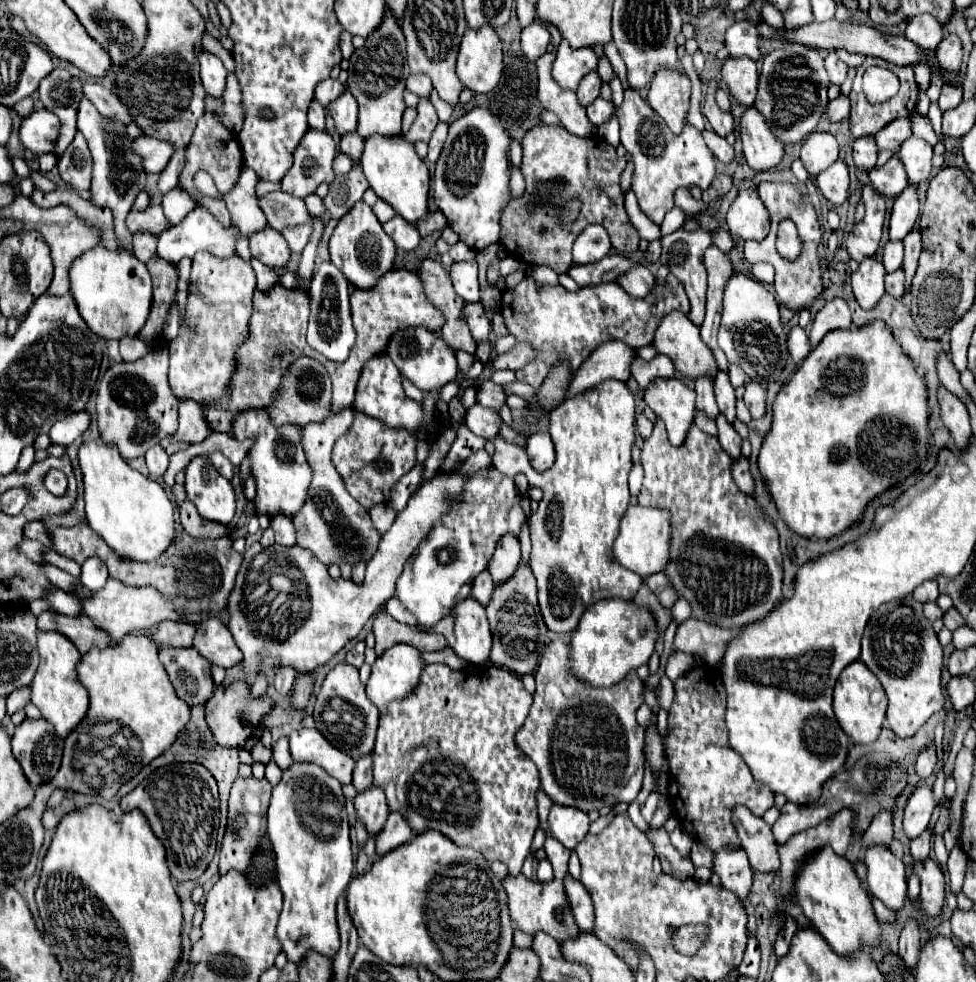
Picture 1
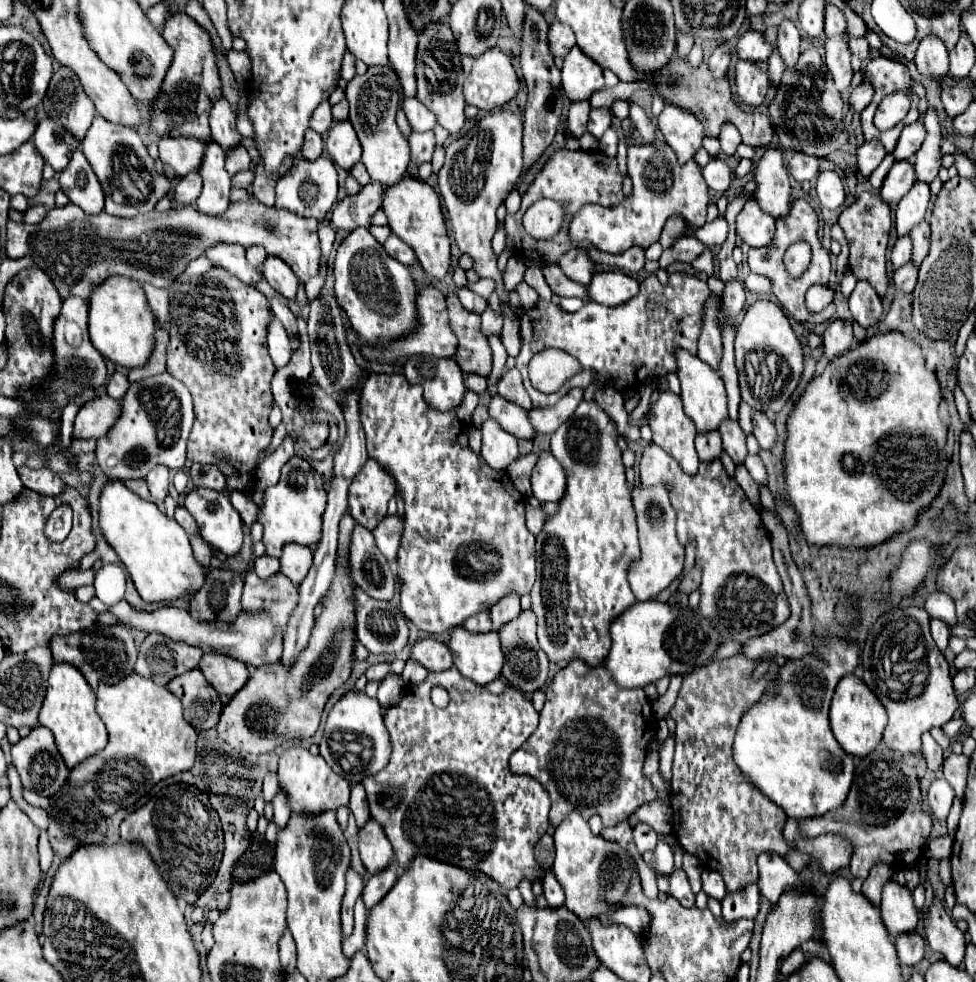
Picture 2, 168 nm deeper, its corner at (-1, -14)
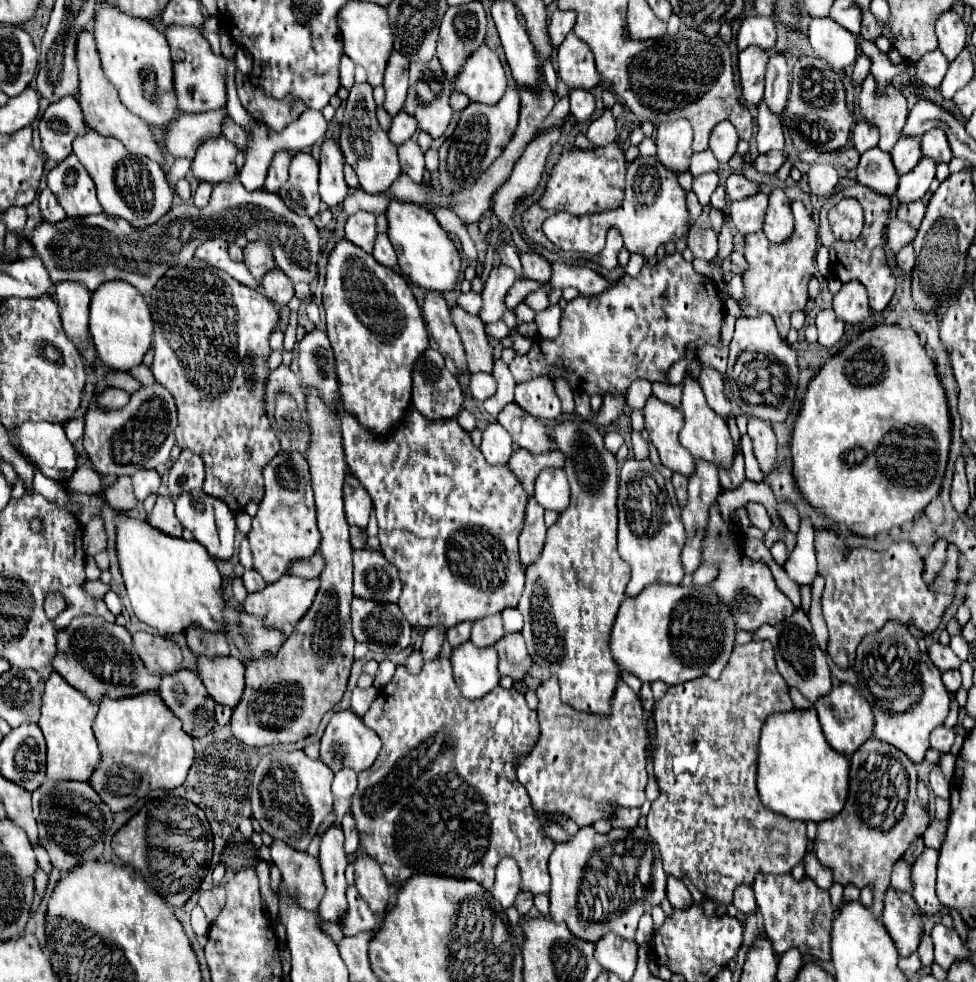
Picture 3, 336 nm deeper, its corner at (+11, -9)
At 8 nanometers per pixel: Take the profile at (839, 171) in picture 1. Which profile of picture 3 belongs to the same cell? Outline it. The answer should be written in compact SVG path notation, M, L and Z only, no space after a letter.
M814 162L808 170L808 184L814 196L830 196L838 184L838 168L830 162Z

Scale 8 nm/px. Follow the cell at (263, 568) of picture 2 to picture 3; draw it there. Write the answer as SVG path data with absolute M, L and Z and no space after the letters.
M254 568L252 570L246 570L244 576L242 576L242 580L244 580L244 588L248 592L258 592L258 590L262 590L266 586L264 578L260 578L260 574L256 574Z

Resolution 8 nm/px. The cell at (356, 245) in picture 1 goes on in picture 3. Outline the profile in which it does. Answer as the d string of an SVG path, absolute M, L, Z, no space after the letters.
M344 238L328 260L324 310L342 406L366 430L386 438L412 404L412 370L430 340L416 298L398 272L378 264L372 254L356 250Z

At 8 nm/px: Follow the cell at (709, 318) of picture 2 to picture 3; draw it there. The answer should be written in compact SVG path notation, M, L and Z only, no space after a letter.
M702 366L700 386L702 386L702 390L704 390L704 396L706 396L708 404L712 406L712 410L714 410L718 416L722 416L726 422L728 422L730 418L734 418L732 404L730 404L730 400L728 400L728 396L726 396L722 376L720 376L714 368Z

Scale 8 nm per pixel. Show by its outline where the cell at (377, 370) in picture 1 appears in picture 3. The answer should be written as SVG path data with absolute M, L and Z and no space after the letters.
M410 408L406 412L406 418L400 424L400 428L394 434L388 434L388 440L376 438L372 432L362 430L360 422L356 418L352 418L350 414L344 414L344 418L342 418L342 436L344 436L342 444L344 444L348 472L352 476L356 476L362 482L362 486L368 490L368 494L372 496L374 512L376 512L378 526L380 526L378 538L380 538L382 554L400 570L400 578L404 582L404 590L402 590L398 606L400 606L404 618L408 618L408 622L414 628L428 628L428 626L452 628L452 626L456 626L460 622L476 622L476 620L482 620L482 618L486 618L490 614L500 614L506 608L516 608L518 606L520 594L524 590L524 572L522 572L520 558L518 558L518 536L520 536L520 532L524 528L528 496L526 496L522 484L518 482L518 478L514 476L514 472L508 466L488 466L488 462L484 462L482 452L472 444L470 434L466 430L462 430L456 420L428 422L414 408Z

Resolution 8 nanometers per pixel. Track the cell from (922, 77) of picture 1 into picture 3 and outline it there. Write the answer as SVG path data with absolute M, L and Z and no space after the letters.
M932 128L922 136L922 154L928 158L936 158L936 162L952 160L952 150L942 128Z

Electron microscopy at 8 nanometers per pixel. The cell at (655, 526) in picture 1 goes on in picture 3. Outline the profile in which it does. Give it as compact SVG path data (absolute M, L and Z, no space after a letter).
M646 456L644 460L628 458L622 464L620 476L618 476L618 554L632 568L632 578L626 588L626 594L636 596L652 582L680 584L684 578L684 566L682 566L682 558L680 558L684 542L686 542L684 524L682 524L682 518L678 516L678 512L674 510L668 490L664 488L662 474L656 470L650 456Z

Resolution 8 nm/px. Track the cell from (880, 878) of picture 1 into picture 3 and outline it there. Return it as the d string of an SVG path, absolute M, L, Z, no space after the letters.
M894 888L884 896L884 914L882 924L892 936L900 956L910 956L918 950L918 944L924 936L924 924L918 910L918 904L910 894L900 894Z

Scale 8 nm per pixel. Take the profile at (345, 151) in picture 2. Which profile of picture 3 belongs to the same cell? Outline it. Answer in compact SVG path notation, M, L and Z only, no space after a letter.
M326 140L322 146L320 158L320 198L326 206L338 206L348 194L348 186L344 182L344 156L334 140Z

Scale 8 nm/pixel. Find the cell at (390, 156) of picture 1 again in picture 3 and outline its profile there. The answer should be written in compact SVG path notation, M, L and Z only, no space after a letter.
M392 202L388 208L388 236L394 244L398 266L410 278L410 282L426 292L450 292L456 288L462 272L460 254L448 234L440 228L438 220L432 212L426 212L420 206L408 206L400 202Z

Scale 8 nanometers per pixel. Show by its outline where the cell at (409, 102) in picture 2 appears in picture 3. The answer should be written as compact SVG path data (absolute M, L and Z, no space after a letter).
M400 112L394 120L392 120L392 126L390 126L390 132L388 132L388 138L392 144L400 146L404 144L408 138L412 138L416 134L418 126L416 126L416 120L406 114L406 112Z

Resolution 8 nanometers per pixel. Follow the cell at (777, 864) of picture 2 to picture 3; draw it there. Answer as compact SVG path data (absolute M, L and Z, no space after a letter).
M758 874L752 890L764 918L764 932L778 956L790 948L798 948L802 954L810 954L818 960L830 960L830 928L834 910L830 906L828 890L820 890L812 878L796 882L790 874Z

